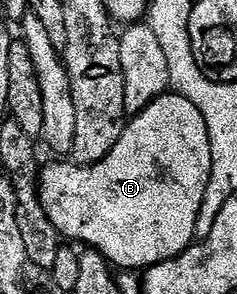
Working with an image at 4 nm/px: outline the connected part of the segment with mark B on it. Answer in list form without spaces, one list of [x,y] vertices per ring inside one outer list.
[[[165,93],[165,95],[158,97],[150,105],[146,105],[146,109],[142,109],[142,113],[133,115],[127,120],[122,137],[118,137],[118,145],[114,145],[114,149],[110,149],[110,153],[104,159],[87,165],[81,165],[75,161],[67,162],[52,163],[48,168],[45,166],[39,172],[41,205],[45,209],[46,215],[51,219],[55,229],[59,231],[65,240],[81,239],[82,242],[89,243],[90,246],[94,247],[92,249],[99,252],[111,266],[113,263],[116,269],[123,269],[133,273],[158,265],[167,259],[176,259],[186,248],[192,246],[197,238],[196,226],[202,209],[202,201],[206,197],[206,189],[210,185],[210,177],[212,176],[212,150],[210,149],[210,137],[206,129],[206,117],[202,117],[202,113],[198,113],[198,105],[194,105],[194,101],[186,101],[186,97],[175,93]]]

